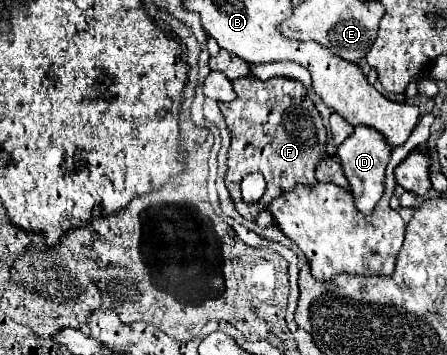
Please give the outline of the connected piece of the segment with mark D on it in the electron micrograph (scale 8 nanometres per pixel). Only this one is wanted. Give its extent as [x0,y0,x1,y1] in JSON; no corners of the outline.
[337,125,391,215]

